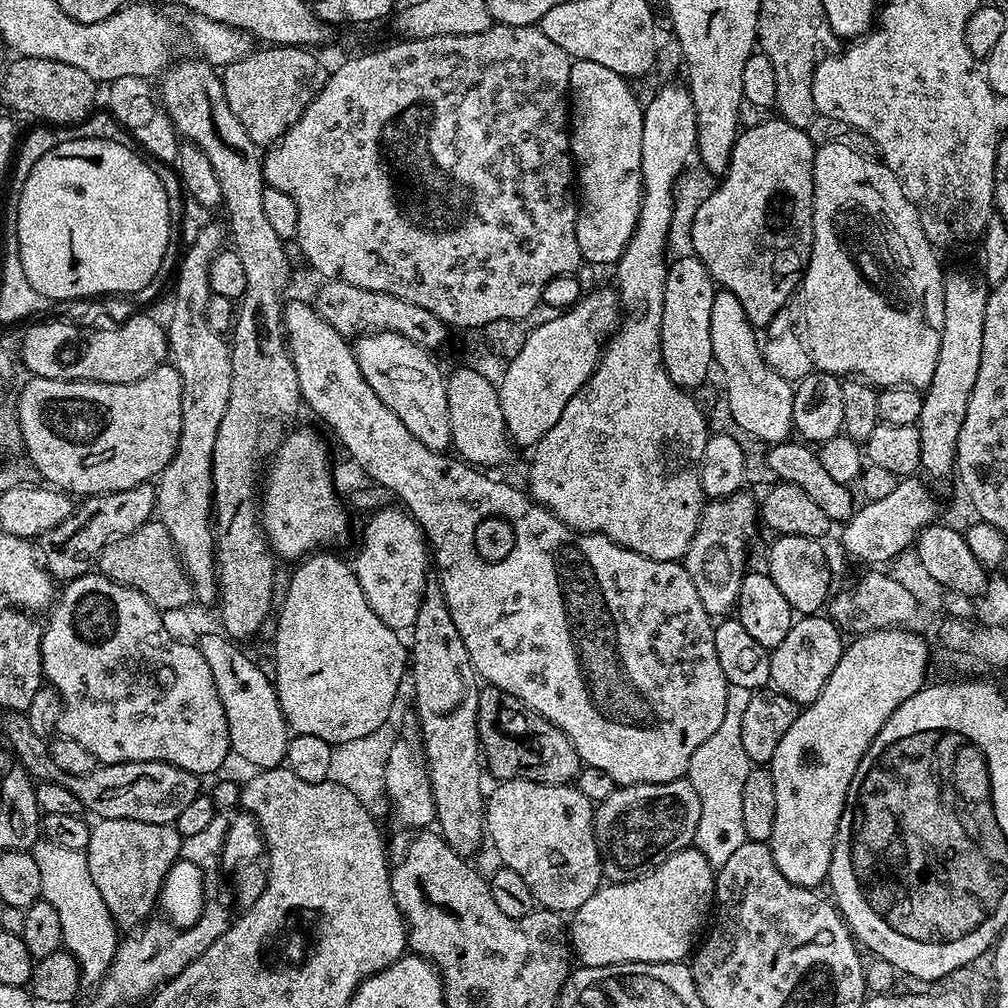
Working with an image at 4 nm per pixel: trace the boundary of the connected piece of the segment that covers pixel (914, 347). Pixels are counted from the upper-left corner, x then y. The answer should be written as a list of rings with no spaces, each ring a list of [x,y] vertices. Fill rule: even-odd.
[[[844,143],[838,144],[822,144],[816,149],[816,157],[814,158],[814,198],[812,199],[812,253],[808,259],[808,266],[804,270],[802,277],[802,292],[804,288],[804,297],[802,303],[804,305],[804,317],[806,318],[806,326],[808,327],[808,349],[812,351],[812,363],[821,373],[834,376],[837,378],[859,378],[877,389],[881,388],[914,388],[923,390],[927,388],[930,378],[934,378],[934,366],[938,366],[938,346],[942,346],[942,322],[944,321],[944,278],[945,269],[940,269],[940,260],[937,249],[932,247],[931,242],[926,238],[926,234],[922,230],[922,222],[920,221],[920,211],[916,209],[916,205],[912,203],[912,199],[904,193],[904,187],[898,182],[898,178],[892,173],[886,165],[879,159],[872,156],[863,156],[854,150],[850,150],[850,146]]]

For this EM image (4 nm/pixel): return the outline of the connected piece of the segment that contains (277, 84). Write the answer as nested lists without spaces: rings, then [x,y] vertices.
[[[259,48],[232,64],[223,65],[222,79],[226,102],[230,102],[234,118],[238,118],[246,134],[250,134],[250,142],[271,146],[302,118],[306,106],[324,89],[329,73],[326,68],[324,72],[323,62],[315,56],[317,53],[307,48]]]

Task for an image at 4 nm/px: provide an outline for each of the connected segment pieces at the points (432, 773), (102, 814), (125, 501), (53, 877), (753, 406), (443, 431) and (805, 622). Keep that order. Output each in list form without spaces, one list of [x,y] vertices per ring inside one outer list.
[[[430,582],[424,588],[424,593],[422,594],[422,606],[418,606],[418,618],[414,618],[414,622],[412,623],[412,627],[410,629],[410,635],[412,635],[412,644],[410,640],[410,680],[412,676],[412,692],[416,695],[416,710],[414,710],[415,719],[418,721],[419,725],[419,733],[422,737],[422,755],[423,759],[426,761],[426,767],[428,772],[429,784],[433,788],[433,798],[434,798],[434,806],[436,807],[436,816],[435,823],[438,825],[438,831],[441,836],[444,837],[445,842],[449,844],[451,848],[455,852],[459,852],[461,856],[468,858],[471,857],[471,852],[475,850],[476,847],[479,846],[480,843],[485,843],[486,840],[486,829],[484,826],[484,809],[486,807],[486,792],[485,789],[480,789],[480,772],[482,776],[482,745],[480,742],[480,735],[478,734],[478,730],[476,729],[476,711],[478,710],[478,698],[480,697],[481,685],[478,683],[478,677],[476,675],[476,667],[470,662],[470,654],[466,654],[466,646],[462,642],[462,634],[458,634],[458,626],[454,626],[454,618],[450,618],[450,610],[446,606],[446,598],[442,594],[442,590],[440,589],[439,583]]]
[[[49,754],[48,768],[52,768],[52,772],[44,772],[44,776],[35,776],[35,781],[41,784],[62,785],[78,798],[81,807],[87,813],[92,812],[100,820],[130,820],[146,822],[148,825],[173,825],[179,814],[182,814],[183,808],[187,807],[188,803],[194,802],[194,798],[202,792],[199,782],[201,779],[197,773],[182,770],[181,767],[161,760],[136,760],[130,763],[99,765],[93,767],[91,772],[78,775],[62,770]]]
[[[152,490],[103,492],[101,496],[87,497],[81,504],[84,505],[81,508],[79,505],[67,520],[45,532],[42,537],[43,563],[47,571],[60,582],[67,582],[73,576],[84,576],[93,571],[94,561],[111,540],[122,538],[138,530],[138,526],[142,526],[147,520],[153,519],[156,493]]]
[[[43,838],[31,847],[30,855],[34,862],[38,862],[42,899],[50,902],[50,906],[58,910],[58,918],[62,918],[63,947],[79,962],[81,981],[85,985],[99,985],[116,957],[118,925],[106,908],[106,902],[102,902],[102,894],[98,886],[94,886],[94,878],[90,878],[87,855],[78,850],[66,850]]]
[[[717,289],[710,310],[710,344],[713,361],[724,380],[730,414],[740,429],[771,446],[784,443],[793,433],[795,387],[765,362],[756,332],[738,297]]]
[[[369,332],[355,341],[354,351],[362,370],[362,378],[366,378],[366,382],[370,382],[370,390],[374,390],[374,394],[378,394],[378,398],[382,398],[382,402],[386,402],[386,406],[390,406],[390,410],[398,414],[398,422],[402,422],[402,426],[406,426],[406,430],[410,430],[410,434],[414,434],[414,438],[422,442],[422,446],[441,454],[447,453],[452,442],[448,386],[445,373],[440,373],[439,366],[432,361],[433,353],[410,342],[410,338],[402,338],[402,334],[393,332]]]
[[[801,615],[793,623],[790,634],[782,638],[777,648],[771,649],[771,687],[786,694],[798,705],[812,704],[818,694],[822,694],[830,674],[834,674],[834,666],[838,666],[838,658],[845,650],[845,641],[840,641],[840,636],[841,629],[827,615]]]

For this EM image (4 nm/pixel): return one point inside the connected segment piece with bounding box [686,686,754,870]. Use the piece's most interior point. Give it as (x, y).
(718, 770)

